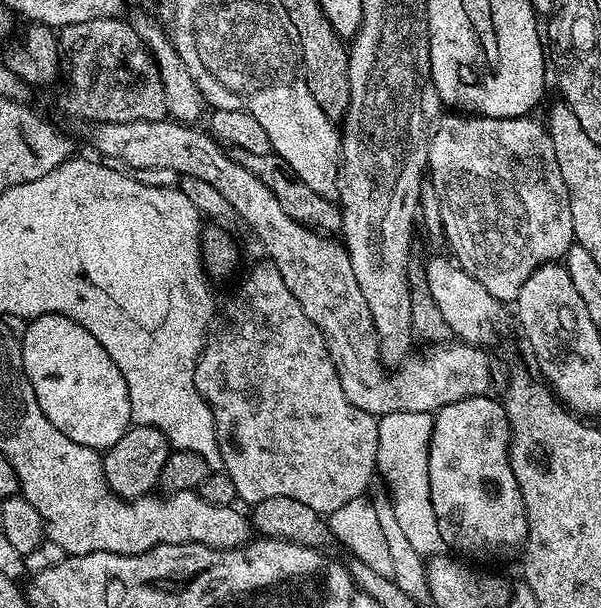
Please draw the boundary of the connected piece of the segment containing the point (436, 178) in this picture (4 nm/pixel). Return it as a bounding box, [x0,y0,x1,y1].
[427,112,575,304]

